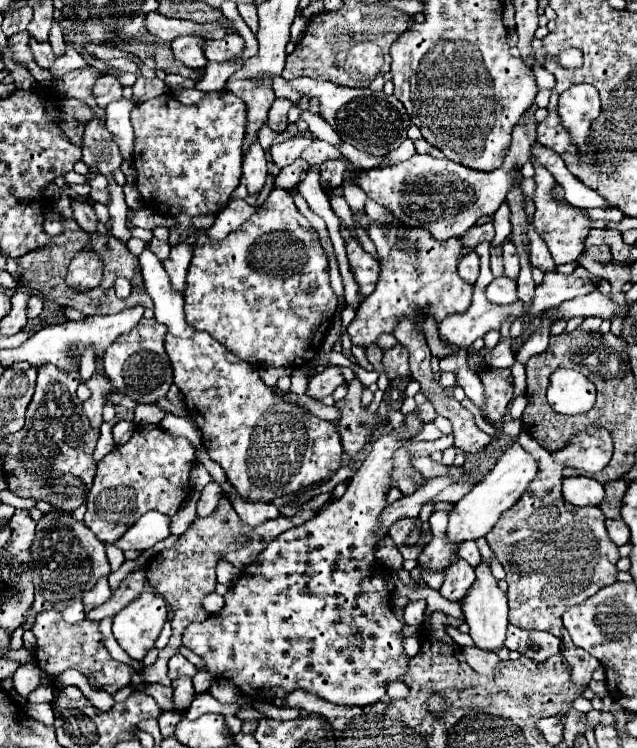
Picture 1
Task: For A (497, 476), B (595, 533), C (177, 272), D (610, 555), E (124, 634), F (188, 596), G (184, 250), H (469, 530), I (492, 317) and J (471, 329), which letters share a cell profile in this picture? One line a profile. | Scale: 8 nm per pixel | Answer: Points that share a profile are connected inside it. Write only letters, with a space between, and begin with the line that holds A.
A H
B D
C G
E
F
I J

